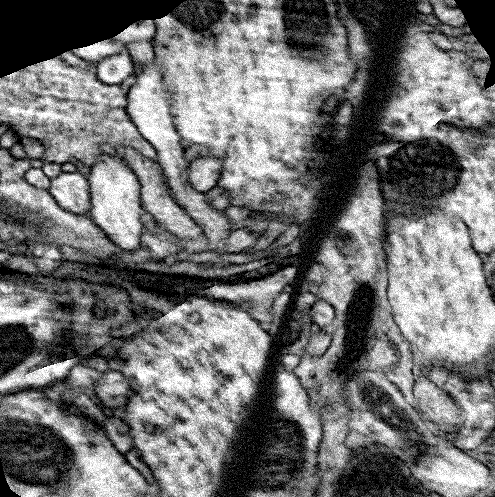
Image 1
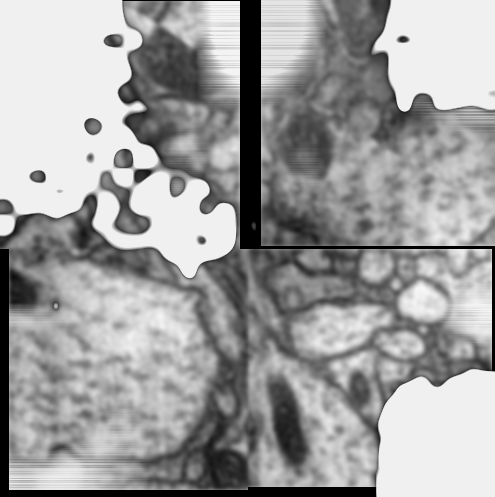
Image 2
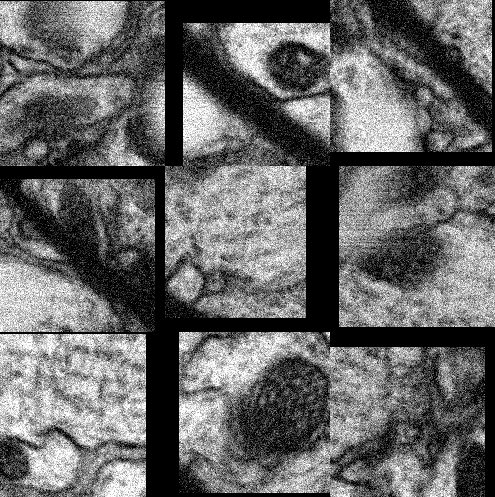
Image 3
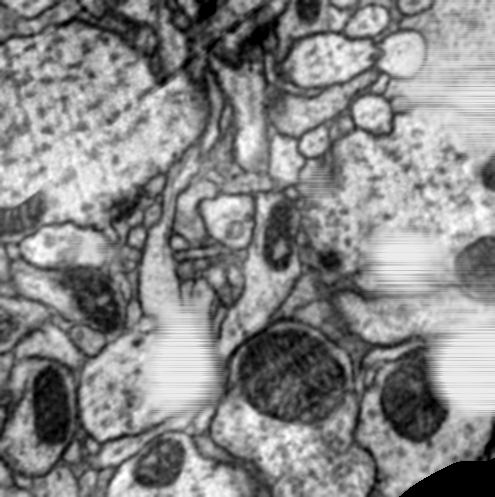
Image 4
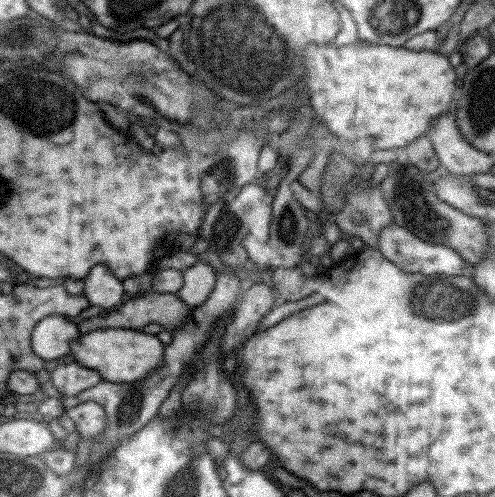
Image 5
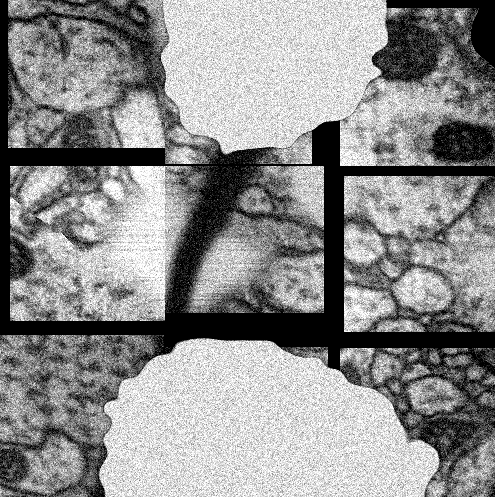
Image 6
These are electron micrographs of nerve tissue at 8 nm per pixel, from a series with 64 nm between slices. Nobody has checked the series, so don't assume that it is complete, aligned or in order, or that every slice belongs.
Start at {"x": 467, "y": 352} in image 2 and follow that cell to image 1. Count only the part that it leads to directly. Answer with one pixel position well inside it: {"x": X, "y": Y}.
{"x": 33, "y": 149}

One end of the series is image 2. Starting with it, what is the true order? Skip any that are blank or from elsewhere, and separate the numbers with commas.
2, 6, 4, 5, 3, 1

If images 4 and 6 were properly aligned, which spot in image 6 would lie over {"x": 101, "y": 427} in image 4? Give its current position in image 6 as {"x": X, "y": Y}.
{"x": 25, "y": 34}

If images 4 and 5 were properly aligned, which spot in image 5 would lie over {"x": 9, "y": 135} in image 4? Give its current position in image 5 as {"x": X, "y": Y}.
{"x": 424, "y": 404}

